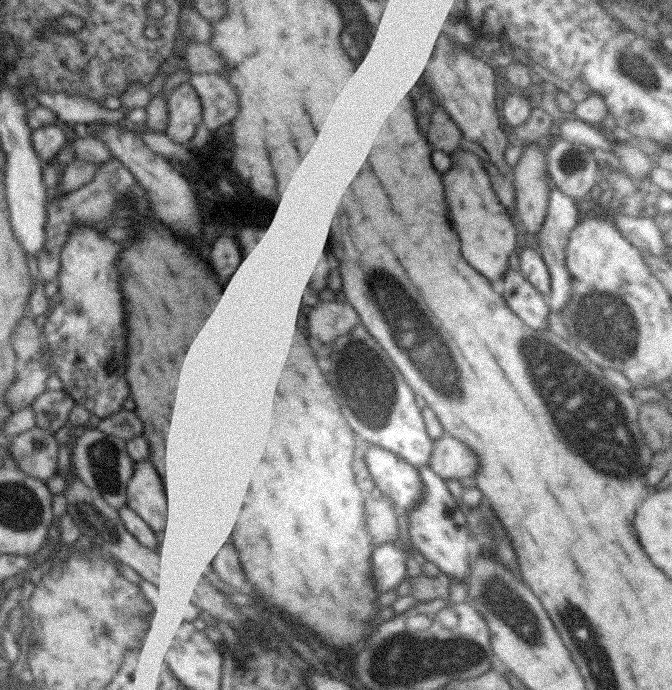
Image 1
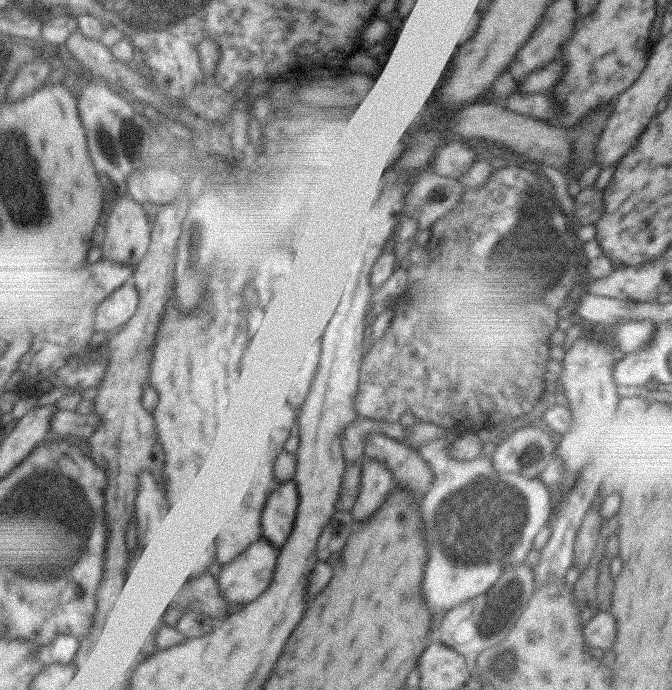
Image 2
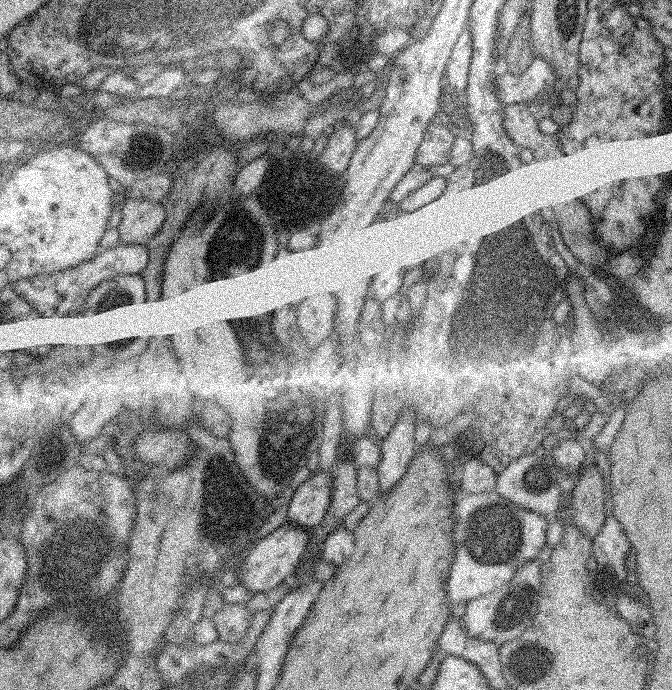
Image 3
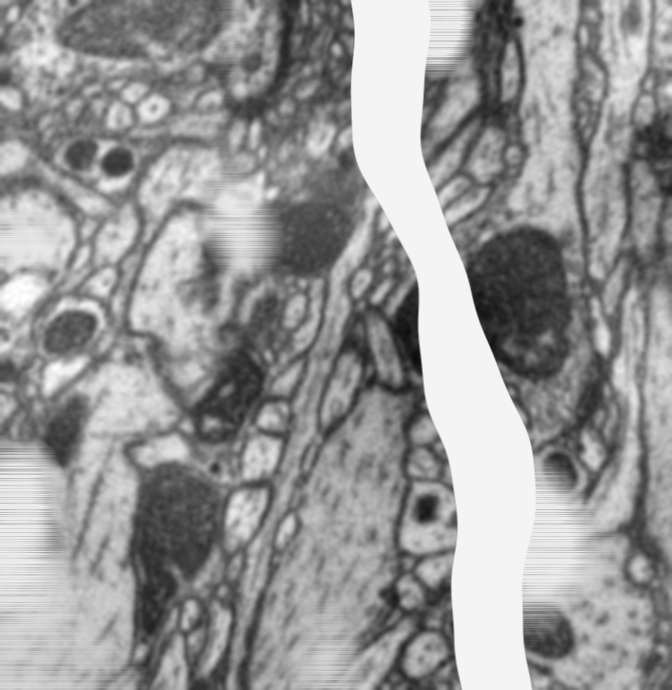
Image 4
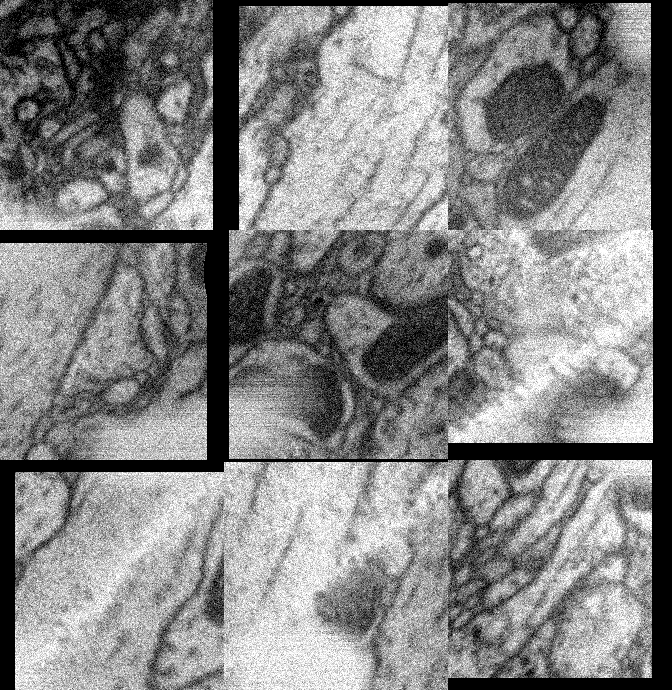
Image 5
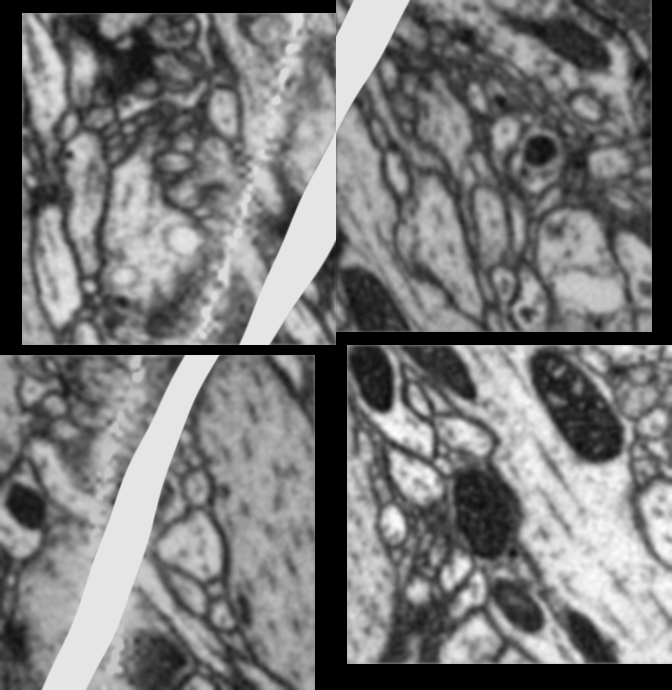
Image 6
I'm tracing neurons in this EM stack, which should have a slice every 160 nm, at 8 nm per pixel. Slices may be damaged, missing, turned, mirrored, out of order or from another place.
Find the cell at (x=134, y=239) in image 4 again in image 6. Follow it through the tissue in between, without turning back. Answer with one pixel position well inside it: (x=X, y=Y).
(x=489, y=216)

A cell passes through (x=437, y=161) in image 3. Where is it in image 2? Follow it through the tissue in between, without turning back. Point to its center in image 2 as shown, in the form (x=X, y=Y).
(x=454, y=157)

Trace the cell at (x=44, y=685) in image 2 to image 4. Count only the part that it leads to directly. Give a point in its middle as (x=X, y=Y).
(x=127, y=686)

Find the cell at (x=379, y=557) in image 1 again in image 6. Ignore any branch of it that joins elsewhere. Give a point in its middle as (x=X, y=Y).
(x=395, y=525)

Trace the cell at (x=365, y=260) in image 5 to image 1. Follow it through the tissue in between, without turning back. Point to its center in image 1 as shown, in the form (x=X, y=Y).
(x=380, y=518)

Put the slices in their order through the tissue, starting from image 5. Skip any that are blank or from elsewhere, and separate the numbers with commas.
5, 1, 6, 4, 3, 2

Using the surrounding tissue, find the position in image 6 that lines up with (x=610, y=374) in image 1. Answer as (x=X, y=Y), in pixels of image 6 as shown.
(x=593, y=357)

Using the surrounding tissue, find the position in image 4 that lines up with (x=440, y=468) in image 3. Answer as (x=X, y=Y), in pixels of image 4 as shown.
(x=373, y=443)

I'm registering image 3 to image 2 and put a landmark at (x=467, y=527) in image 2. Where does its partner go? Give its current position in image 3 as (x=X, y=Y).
(x=473, y=545)

